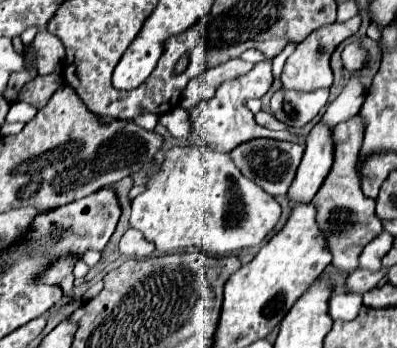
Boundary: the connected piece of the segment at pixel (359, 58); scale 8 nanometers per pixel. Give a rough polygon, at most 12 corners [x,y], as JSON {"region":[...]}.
{"region":[[349,43],[341,59],[347,71],[361,69],[365,55],[361,43]]}

